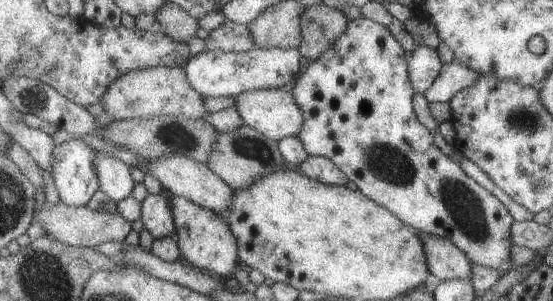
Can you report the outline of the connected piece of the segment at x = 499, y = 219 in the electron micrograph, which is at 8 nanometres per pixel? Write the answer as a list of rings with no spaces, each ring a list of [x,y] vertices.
[[[361,16],[357,19],[352,20],[349,23],[348,30],[345,34],[341,35],[339,40],[333,44],[321,58],[309,62],[309,66],[305,72],[301,72],[299,78],[295,81],[295,86],[291,90],[299,108],[303,110],[303,116],[305,117],[305,126],[301,130],[298,137],[305,144],[305,148],[310,155],[321,155],[326,156],[333,160],[335,164],[347,176],[350,180],[358,187],[361,192],[365,193],[365,196],[375,200],[377,204],[389,208],[395,216],[398,216],[405,224],[408,224],[416,232],[425,234],[435,234],[441,236],[441,238],[447,238],[453,240],[453,244],[457,248],[461,248],[467,256],[475,264],[479,266],[488,266],[493,270],[500,270],[501,272],[511,271],[518,263],[516,263],[513,258],[511,258],[511,252],[513,248],[513,241],[511,240],[511,232],[513,223],[516,221],[512,212],[508,209],[508,206],[505,206],[495,196],[492,192],[489,192],[487,188],[481,186],[475,178],[471,178],[465,169],[457,160],[450,158],[447,154],[441,152],[441,148],[437,148],[437,144],[433,142],[433,134],[421,120],[415,110],[414,96],[415,91],[413,88],[412,80],[409,76],[409,63],[408,63],[409,52],[405,52],[405,48],[399,44],[399,40],[391,34],[391,30],[383,24],[379,24],[374,20],[369,20],[365,16]]]

